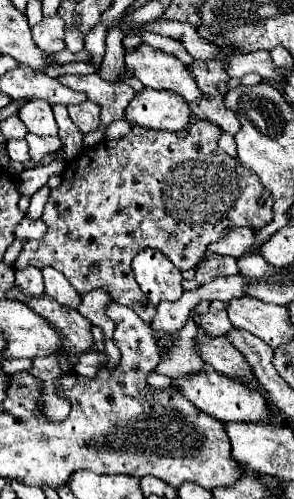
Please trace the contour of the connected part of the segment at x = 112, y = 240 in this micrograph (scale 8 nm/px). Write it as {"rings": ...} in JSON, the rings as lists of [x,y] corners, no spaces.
{"rings":[[[210,121],[192,123],[190,135],[184,139],[178,139],[172,131],[134,127],[120,139],[104,139],[96,147],[82,149],[76,159],[64,165],[62,183],[50,191],[44,205],[42,221],[48,225],[44,239],[30,241],[22,247],[22,253],[16,259],[16,269],[24,269],[28,265],[42,269],[50,265],[64,273],[78,293],[100,287],[108,291],[116,303],[130,307],[140,315],[140,319],[152,323],[156,307],[144,297],[134,281],[134,273],[130,271],[130,263],[138,251],[146,247],[164,249],[174,265],[180,271],[186,271],[198,267],[208,245],[226,237],[234,227],[262,229],[272,221],[270,191],[262,187],[254,171],[232,159],[236,157],[234,137],[230,133],[222,133],[224,131]]]}

